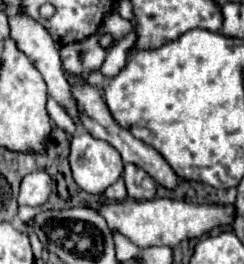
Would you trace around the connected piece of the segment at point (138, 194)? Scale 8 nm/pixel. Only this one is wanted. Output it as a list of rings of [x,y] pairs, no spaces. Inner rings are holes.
[[[126,164],[124,166],[124,174],[122,178],[126,180],[126,188],[128,188],[128,198],[134,200],[146,200],[150,194],[148,190],[142,188],[142,180],[146,178],[146,172],[134,164]]]

